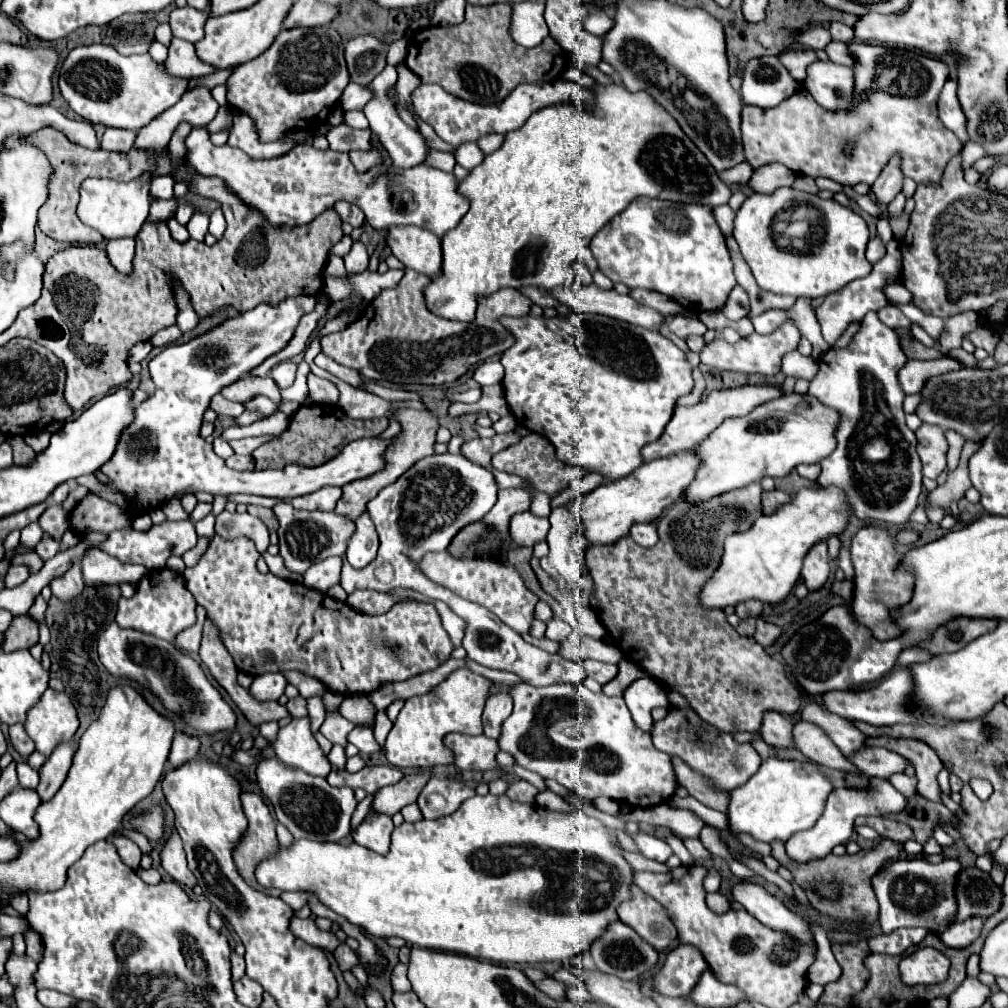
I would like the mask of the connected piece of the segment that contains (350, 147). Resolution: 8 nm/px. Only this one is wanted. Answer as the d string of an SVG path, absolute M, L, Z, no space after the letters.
M338 125L328 133L328 143L334 151L354 151L354 149L368 151L370 137L372 137L370 129L358 131L358 129L346 127L346 125Z

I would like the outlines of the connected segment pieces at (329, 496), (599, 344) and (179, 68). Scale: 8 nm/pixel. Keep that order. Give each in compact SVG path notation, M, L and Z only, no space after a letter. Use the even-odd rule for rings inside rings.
M324 487L320 491L314 491L310 495L302 495L302 497L296 497L292 499L290 503L296 507L296 509L302 509L302 511L332 511L338 497L340 497L340 489L338 487Z
M524 315L524 317L500 317L500 323L514 335L514 345L508 347L504 353L502 353L502 359L500 363L504 365L506 369L506 375L502 379L502 387L504 387L504 397L506 397L506 403L510 407L510 411L514 413L516 421L520 421L518 425L520 427L526 427L530 429L532 433L538 433L542 437L546 437L554 447L556 447L556 457L564 463L570 463L570 465L576 465L576 467L586 467L588 471L594 471L594 473L602 473L606 479L620 479L620 477L626 477L630 471L634 471L636 467L642 465L642 455L640 455L640 449L652 441L656 441L666 423L670 421L672 417L672 411L674 411L674 405L676 405L676 399L690 393L690 389L694 387L694 381L692 381L692 367L688 365L686 357L684 357L684 351L678 349L670 339L662 337L660 333L656 331L650 331L650 329L644 329L644 327L638 327L638 325L630 325L626 321L618 321L618 319L612 319L612 317L604 317L604 315L582 315L582 317L550 317L550 319L542 319L542 317L532 317L532 315ZM580 327L586 335L586 343L582 345L582 351L580 347L576 345L576 337L580 333Z
M172 37L168 49L170 51L168 51L168 59L164 65L170 75L192 79L192 77L202 77L202 75L214 73L214 67L210 63L204 63L196 57L194 45Z

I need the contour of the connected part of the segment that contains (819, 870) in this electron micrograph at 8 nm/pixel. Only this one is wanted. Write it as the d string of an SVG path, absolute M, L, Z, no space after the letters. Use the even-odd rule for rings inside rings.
M882 839L874 849L868 849L868 851L860 851L856 855L842 855L842 857L836 857L836 855L826 855L824 859L812 859L808 863L798 863L794 859L790 859L786 855L786 849L784 849L784 843L782 841L772 841L772 857L782 865L786 867L796 883L804 889L808 901L812 903L812 907L820 913L828 913L830 917L838 917L838 919L860 919L860 917L866 917L866 925L870 925L872 921L878 919L878 901L876 901L876 895L874 895L874 889L872 889L872 877L878 873L878 869L886 863L886 861L892 861L892 859L898 859L900 853L902 853L902 843L898 841L892 841L892 839ZM840 881L840 889L836 897L818 897L816 893L812 893L810 889L814 889L814 885L818 883L836 883Z

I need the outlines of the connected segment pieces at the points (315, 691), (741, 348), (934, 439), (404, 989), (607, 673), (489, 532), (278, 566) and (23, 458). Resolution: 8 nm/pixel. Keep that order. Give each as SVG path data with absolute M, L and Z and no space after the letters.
M284 673L286 675L286 679L292 683L292 685L296 685L298 687L298 691L300 691L300 695L302 697L314 697L314 695L318 695L318 697L324 697L324 693L326 693L326 687L322 685L322 683L318 683L316 679L312 679L312 677L308 677L308 675L300 675L300 673Z
M792 321L782 323L774 333L760 335L752 333L748 337L742 337L738 343L728 343L722 337L716 337L714 341L706 343L700 351L700 361L708 367L720 369L720 371L740 371L740 373L762 373L762 375L776 375L780 371L780 361L784 353L794 351L800 341L800 331Z
M922 423L916 431L918 455L922 461L924 477L936 479L946 469L948 443L944 433L946 431L940 425L930 425L930 423Z
M398 963L398 965L392 969L390 983L392 983L392 989L394 989L396 993L408 993L408 991L412 991L412 985L410 985L410 981L408 981L408 977L406 977L406 969L408 969L408 965L402 965L402 963Z
M584 661L584 669L586 669L586 675L596 679L600 685L606 685L608 681L612 681L618 673L618 667L616 665L610 665L610 663L600 663L600 661Z
M474 521L474 523L462 527L462 529L454 535L454 539L452 539L450 545L448 545L448 553L450 553L452 557L490 557L490 559L496 559L496 561L502 561L502 563L512 565L512 567L520 573L520 577L522 577L522 581L526 583L526 587L528 587L530 591L534 591L534 595L538 595L540 601L544 601L546 605L550 605L550 607L558 613L558 609L560 609L558 601L554 601L554 599L540 587L540 583L538 583L538 579L536 579L536 575L534 575L534 571L532 571L532 567L530 567L532 547L520 547L520 545L516 545L514 541L512 541L512 543L506 543L506 541L502 541L502 537L500 537L498 533L494 533L494 529L490 529L484 521Z
M267 551L262 553L261 556L264 558L265 562L269 567L269 571L276 576L283 579L288 579L291 581L296 581L296 583L302 583L303 577L300 574L292 573L286 569L284 561L280 555L271 555Z
M22 437L14 439L12 447L14 447L14 465L30 465L36 459L36 453L32 451L32 447L24 443Z

